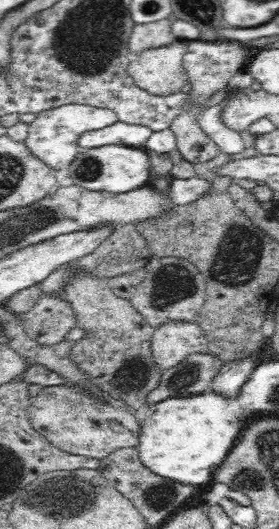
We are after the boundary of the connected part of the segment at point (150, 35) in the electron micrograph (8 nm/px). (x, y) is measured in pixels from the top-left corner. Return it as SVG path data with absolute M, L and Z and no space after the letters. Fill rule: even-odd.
M166 18L149 24L135 24L128 43L128 50L132 52L132 55L136 55L143 50L174 43L176 37L171 30L173 23Z

